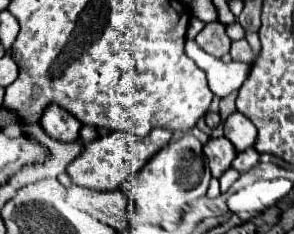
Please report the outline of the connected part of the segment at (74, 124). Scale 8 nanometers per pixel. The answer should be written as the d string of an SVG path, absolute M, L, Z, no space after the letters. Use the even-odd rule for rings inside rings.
M50 103L40 119L40 125L46 129L48 135L60 139L60 141L72 141L78 139L78 131L82 127L80 121L70 111L64 111L64 107Z

